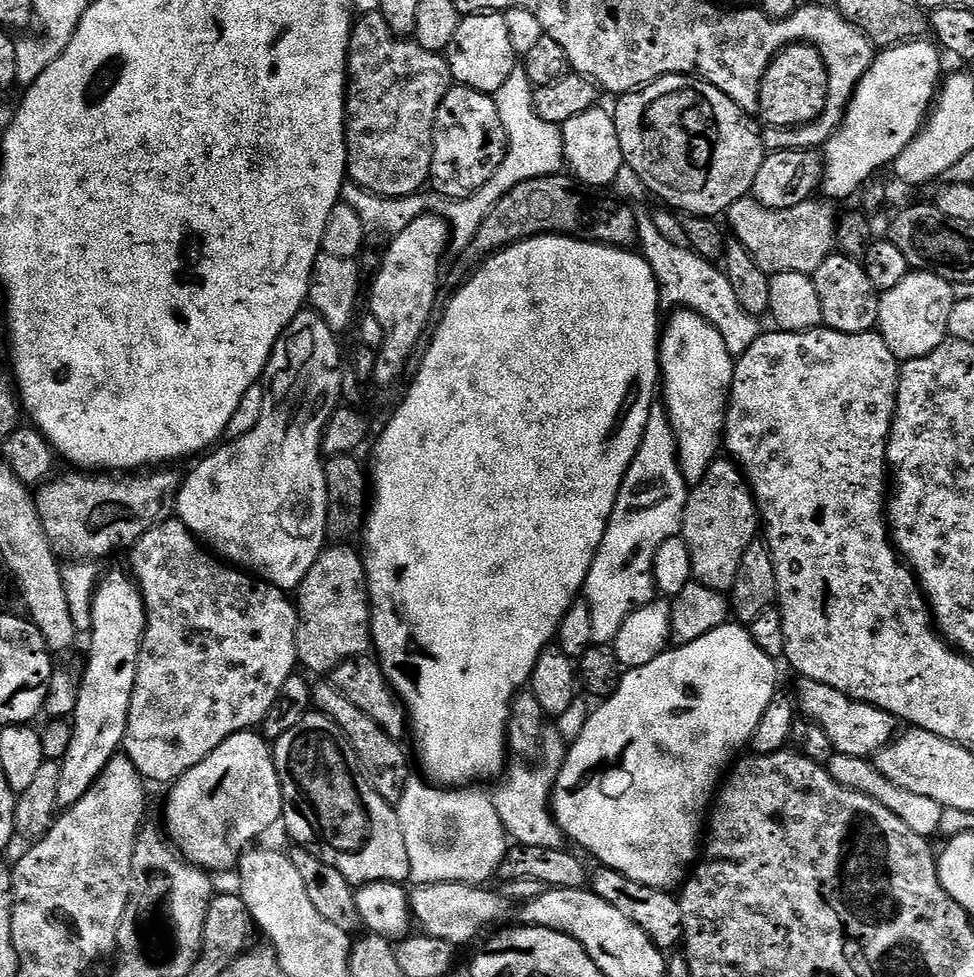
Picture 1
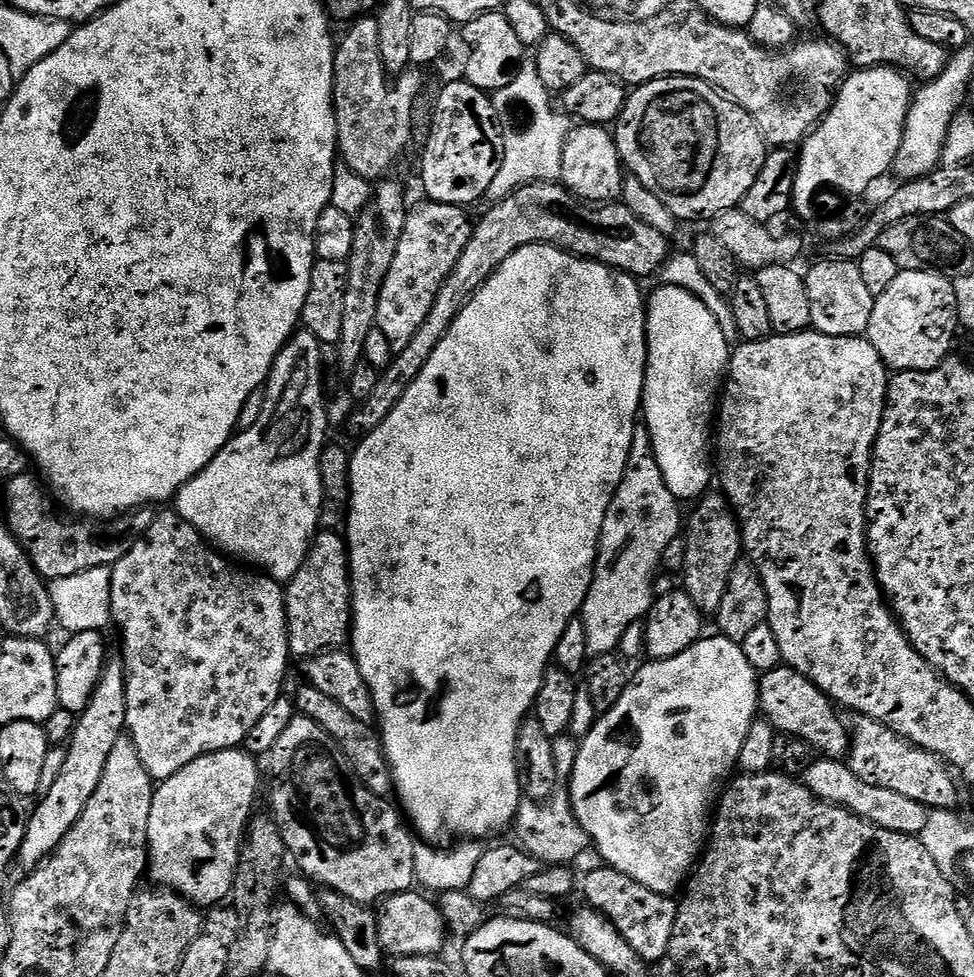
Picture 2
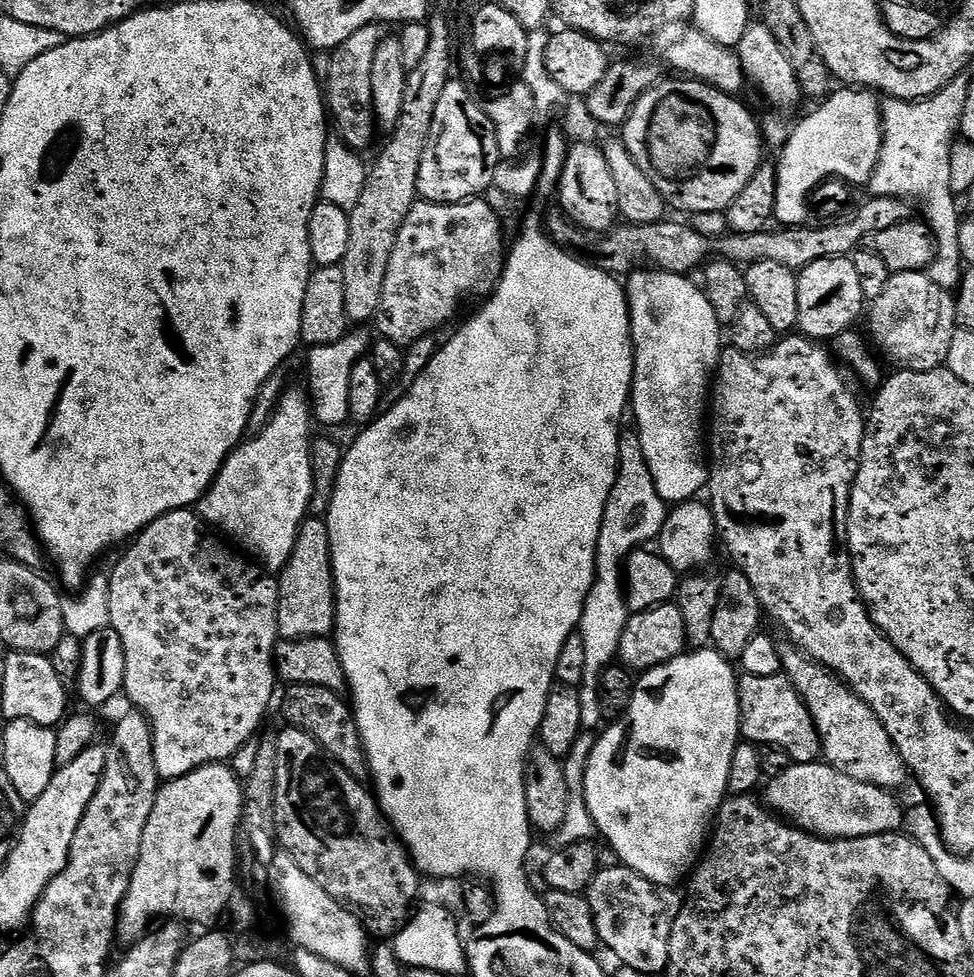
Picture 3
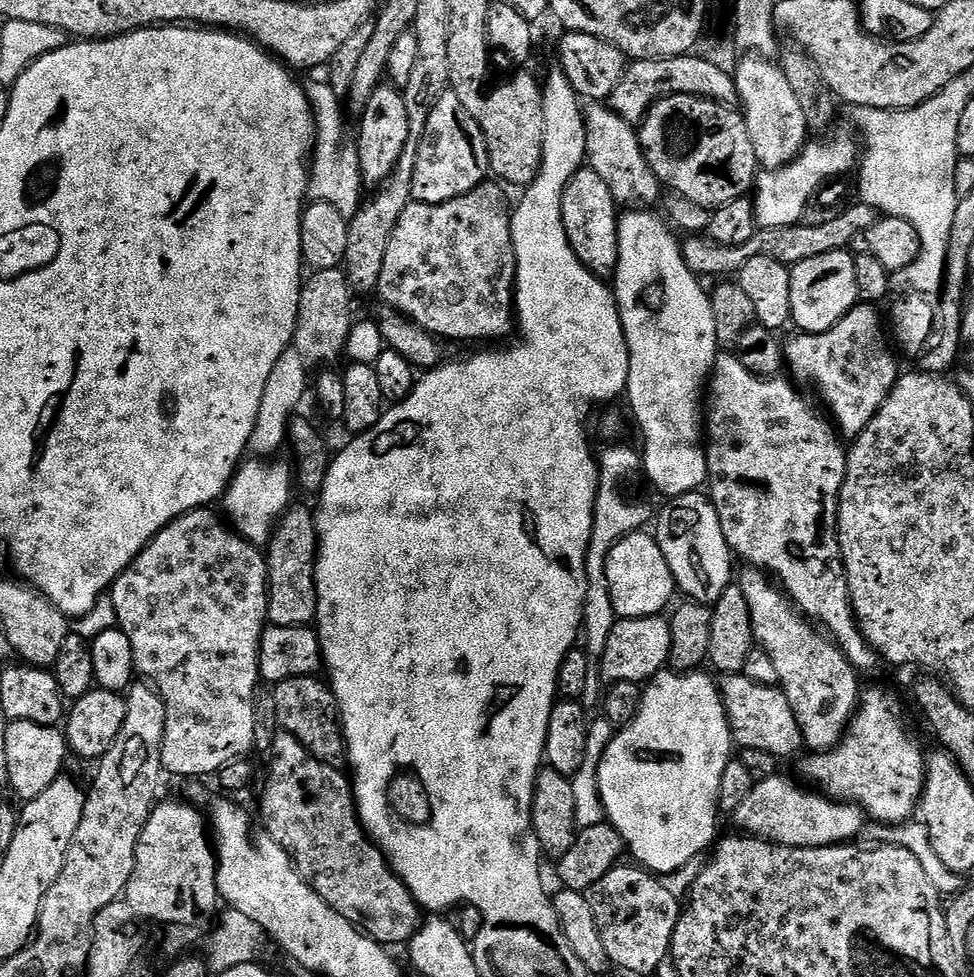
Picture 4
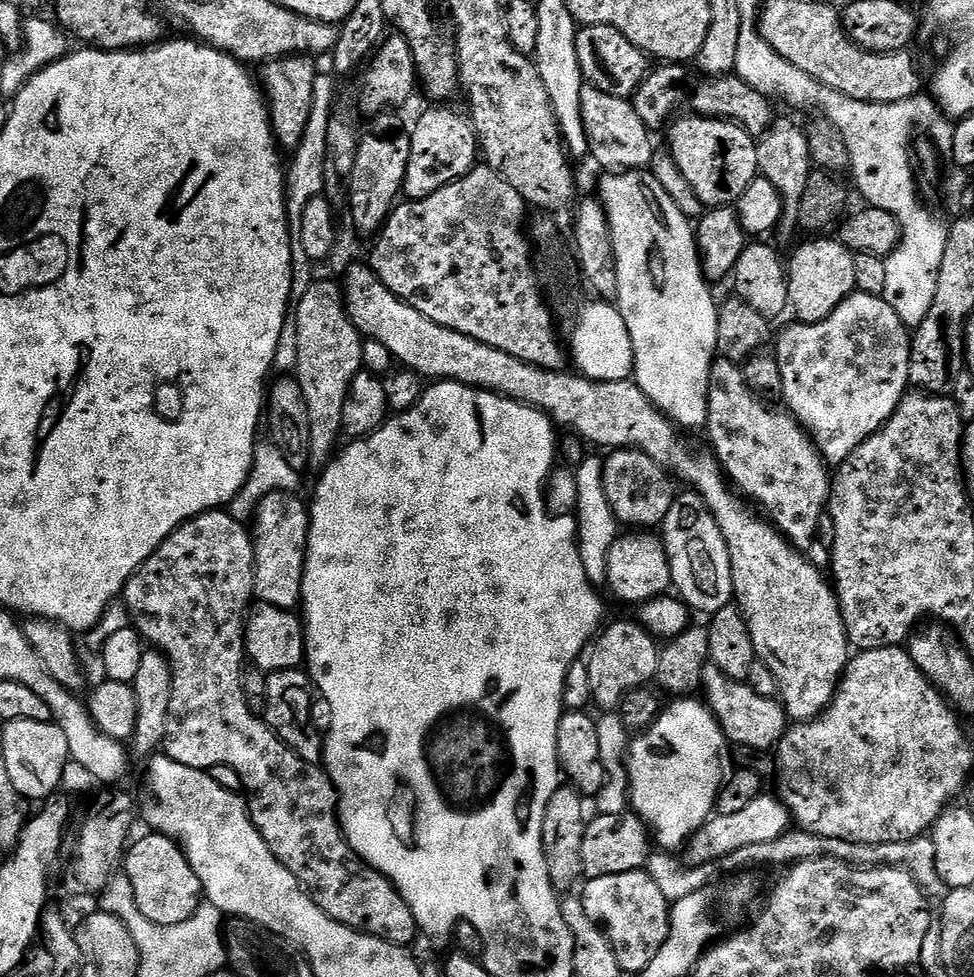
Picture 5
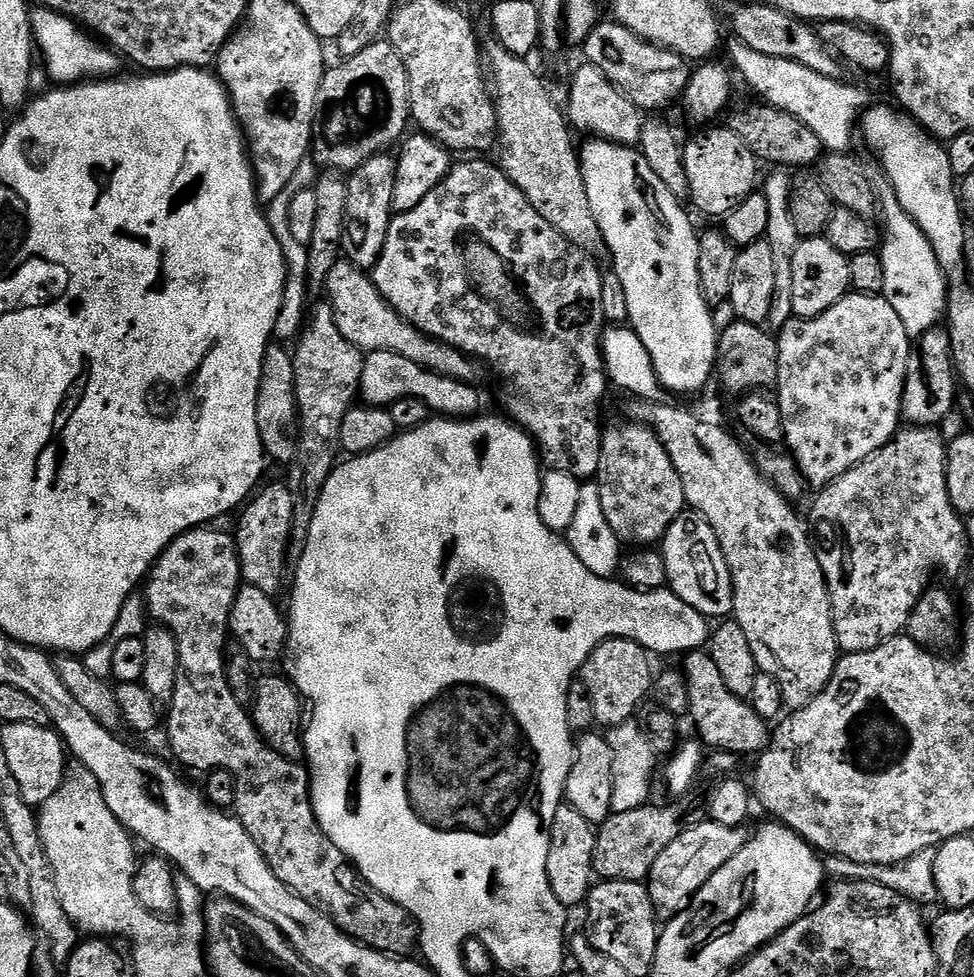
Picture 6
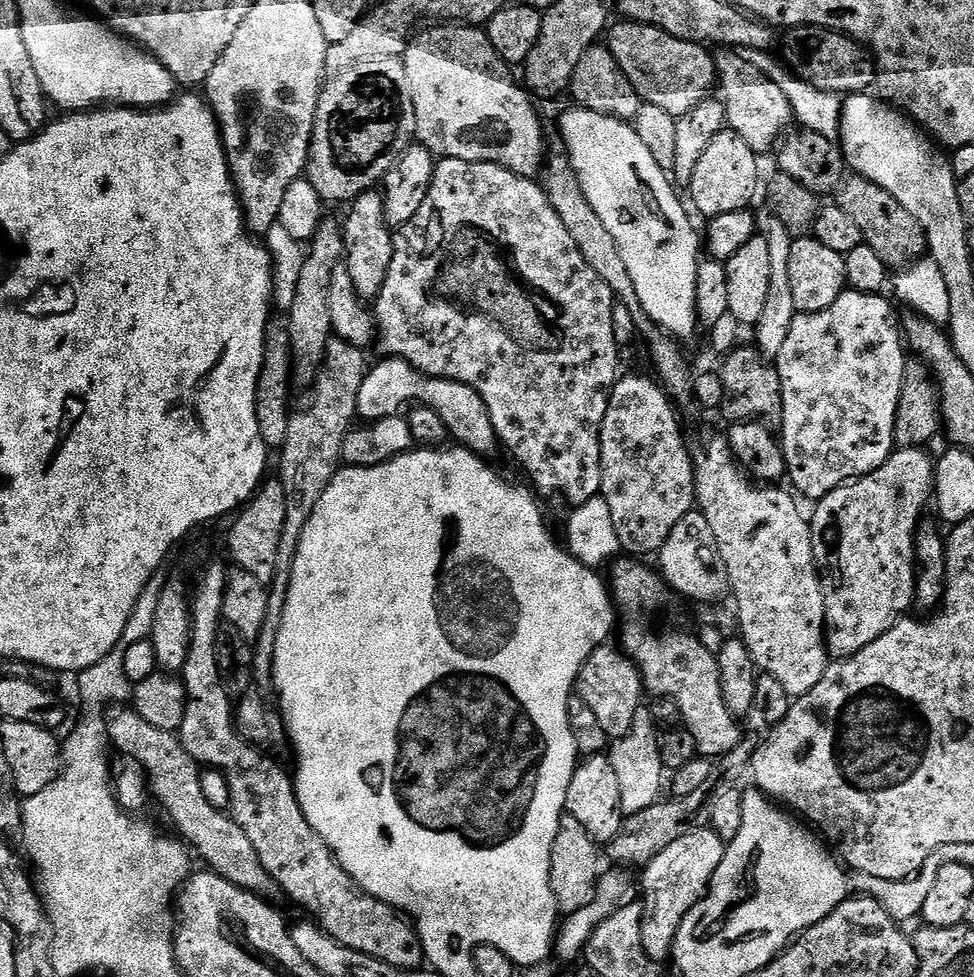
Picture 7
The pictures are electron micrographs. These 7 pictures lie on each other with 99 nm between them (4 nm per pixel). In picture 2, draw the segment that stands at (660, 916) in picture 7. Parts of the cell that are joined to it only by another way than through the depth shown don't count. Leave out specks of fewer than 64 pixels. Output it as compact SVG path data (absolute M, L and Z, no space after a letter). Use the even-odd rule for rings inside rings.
M813 759L812 764L802 773L802 779L818 800L850 810L855 816L869 820L874 826L882 826L886 830L894 830L898 834L914 837L919 837L922 826L926 826L929 809L914 802L914 798L906 798L894 790L882 790L882 786L870 786L870 782L862 782L862 778L858 778L858 774L854 774L854 770L850 770L844 760Z

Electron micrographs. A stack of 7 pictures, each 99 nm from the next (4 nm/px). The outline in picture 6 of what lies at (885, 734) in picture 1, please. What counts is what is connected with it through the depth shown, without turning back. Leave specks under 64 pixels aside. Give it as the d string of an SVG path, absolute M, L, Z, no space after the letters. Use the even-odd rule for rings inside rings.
M707 651L687 653L683 657L682 671L688 679L690 706L688 712L696 723L695 735L709 749L721 752L735 752L741 758L755 757L764 751L770 739L770 728L755 712L745 697L734 694L722 682L722 673L714 666L714 658Z

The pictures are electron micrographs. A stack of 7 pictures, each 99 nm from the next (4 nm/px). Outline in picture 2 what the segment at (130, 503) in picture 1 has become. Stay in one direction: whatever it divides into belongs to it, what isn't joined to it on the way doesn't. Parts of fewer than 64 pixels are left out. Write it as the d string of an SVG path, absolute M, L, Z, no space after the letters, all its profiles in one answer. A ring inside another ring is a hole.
M36 474L14 478L3 485L2 492L4 504L8 507L6 519L9 528L24 545L38 574L48 582L70 578L70 574L82 574L82 570L111 568L132 549L134 542L141 540L146 530L150 530L150 522L154 522L157 515L151 507L141 506L111 518L60 516L61 509L54 503L45 481Z

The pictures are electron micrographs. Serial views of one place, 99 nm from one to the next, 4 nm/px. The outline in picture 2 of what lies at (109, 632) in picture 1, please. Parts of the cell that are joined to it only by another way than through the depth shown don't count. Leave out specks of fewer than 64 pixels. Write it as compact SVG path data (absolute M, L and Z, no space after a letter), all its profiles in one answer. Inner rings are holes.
M109 655L108 663L102 670L102 678L90 698L84 712L79 713L76 728L72 732L67 745L66 762L62 765L62 774L48 792L39 797L40 805L31 809L26 826L26 834L22 838L22 846L18 853L18 864L24 870L39 866L43 860L51 856L52 851L70 834L74 822L82 814L86 802L94 798L94 790L98 790L98 782L102 778L102 770L106 770L106 758L110 750L114 750L114 742L125 735L126 729L126 674L124 662L119 655Z

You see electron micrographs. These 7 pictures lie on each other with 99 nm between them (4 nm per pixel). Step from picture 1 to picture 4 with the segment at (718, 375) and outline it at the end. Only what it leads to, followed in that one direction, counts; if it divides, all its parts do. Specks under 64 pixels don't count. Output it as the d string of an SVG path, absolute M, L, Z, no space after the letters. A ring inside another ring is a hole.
M628 210L620 216L620 261L614 277L614 295L616 305L620 308L624 337L628 343L626 401L628 400L629 406L632 407L632 416L644 435L642 472L643 475L648 475L649 482L664 498L671 498L703 489L708 478L706 412L702 401L706 396L706 381L718 355L718 345L709 293L706 288L704 292L703 286L700 285L703 284L701 277L686 266L681 241L676 241L677 233L669 227L663 215L655 216L654 212Z

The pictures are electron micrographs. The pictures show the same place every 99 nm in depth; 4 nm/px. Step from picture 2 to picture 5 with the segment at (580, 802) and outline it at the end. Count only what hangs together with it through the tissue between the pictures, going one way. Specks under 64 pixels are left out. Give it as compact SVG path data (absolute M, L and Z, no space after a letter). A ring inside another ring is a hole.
M676 698L671 701L672 705L665 707L657 716L655 722L648 727L648 731L637 735L630 744L630 755L627 757L626 764L626 783L628 786L628 799L630 801L630 808L633 813L644 821L652 829L653 837L657 845L668 852L674 852L674 849L681 846L681 848L689 843L701 827L705 825L713 810L715 809L717 794L720 792L720 787L726 778L726 771L724 772L724 758L726 756L726 748L730 746L727 736L724 731L720 729L720 723L714 718L712 709L708 707L707 703L701 702L696 698Z

